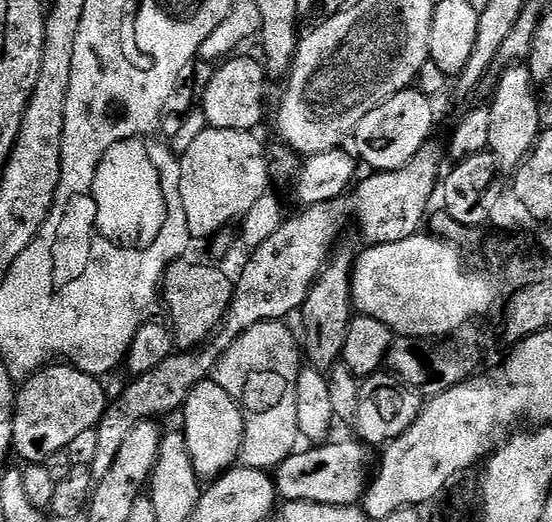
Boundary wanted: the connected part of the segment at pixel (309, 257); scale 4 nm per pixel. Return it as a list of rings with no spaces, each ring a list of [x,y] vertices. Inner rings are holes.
[[[429,140],[420,149],[418,156],[414,156],[408,162],[397,165],[395,168],[369,173],[372,174],[369,178],[361,177],[347,196],[326,200],[326,204],[314,204],[301,209],[299,211],[301,214],[296,214],[293,218],[292,215],[285,217],[284,223],[278,228],[278,232],[274,232],[274,236],[270,236],[253,249],[256,251],[249,256],[248,263],[245,264],[244,271],[240,274],[240,279],[238,277],[235,279],[232,303],[228,306],[228,312],[224,315],[223,323],[216,333],[199,348],[173,352],[168,358],[162,360],[153,371],[133,377],[127,383],[122,396],[118,400],[108,403],[104,409],[102,420],[95,428],[98,432],[98,449],[90,467],[93,483],[101,482],[106,476],[106,472],[110,472],[110,467],[114,464],[114,456],[118,456],[118,448],[122,448],[126,436],[130,436],[130,432],[134,432],[134,428],[138,428],[138,424],[159,419],[159,414],[172,414],[175,410],[177,413],[190,396],[190,392],[194,392],[194,388],[198,388],[198,384],[209,381],[213,377],[218,360],[238,340],[238,336],[242,336],[247,330],[254,328],[254,324],[287,319],[287,314],[292,314],[295,310],[297,313],[303,307],[306,296],[310,296],[310,288],[316,283],[316,278],[330,261],[330,252],[337,249],[336,241],[343,236],[344,229],[351,224],[355,214],[357,220],[364,225],[365,243],[373,246],[410,240],[410,236],[421,233],[423,226],[420,225],[423,222],[425,225],[430,214],[428,205],[432,202],[432,193],[435,190],[437,193],[438,183],[442,178],[440,165],[443,162],[446,162],[445,147],[439,146],[436,140]]]

